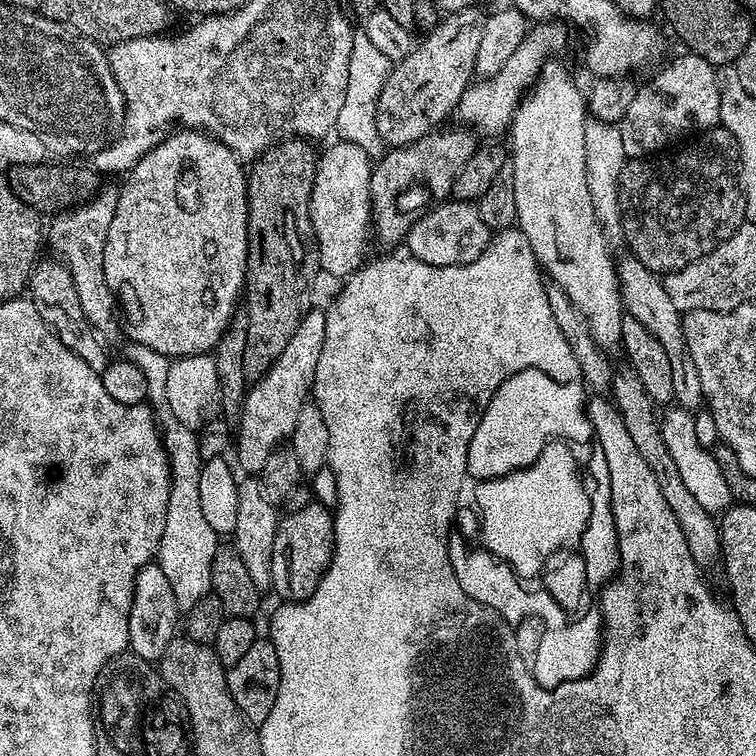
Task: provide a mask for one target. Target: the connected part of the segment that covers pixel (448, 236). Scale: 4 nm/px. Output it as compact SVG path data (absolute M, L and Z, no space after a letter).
M447 199L428 211L408 231L407 251L415 260L430 266L469 264L483 254L490 243L490 229L484 224L475 203L467 200Z

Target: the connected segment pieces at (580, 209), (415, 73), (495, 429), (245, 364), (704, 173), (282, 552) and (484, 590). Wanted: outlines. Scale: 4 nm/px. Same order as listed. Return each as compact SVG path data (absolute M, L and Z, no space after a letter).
M545 67L540 73L539 78L531 88L527 89L526 95L516 106L516 113L512 119L512 127L510 129L510 137L512 136L512 144L510 143L510 189L516 207L515 223L521 232L530 242L530 246L536 255L536 262L546 273L547 279L551 281L555 287L567 294L570 302L574 302L576 309L582 314L582 318L586 322L586 326L590 330L590 334L594 338L594 342L603 350L616 348L620 342L622 334L622 318L625 316L624 304L620 295L620 280L617 276L617 265L612 260L612 256L608 253L608 240L604 229L601 227L599 218L596 217L595 207L590 200L590 190L587 189L586 180L586 141L583 133L584 123L586 121L586 96L580 88L563 72L560 68Z
M474 7L445 15L444 21L389 71L376 107L381 145L394 149L418 142L455 113L462 94L474 80L478 42L484 29L480 11Z
M537 368L511 375L492 395L471 438L467 450L468 476L476 482L504 477L533 464L547 440L572 441L582 433L591 435L588 397L584 392L581 381L562 381Z
M285 138L282 143L275 144L265 152L260 153L251 165L247 173L248 178L248 275L246 277L246 304L248 300L248 309L246 315L248 325L246 326L246 355L242 357L242 370L248 375L249 381L255 382L260 379L264 373L270 370L270 366L280 357L282 350L294 338L294 330L302 322L302 318L313 307L312 304L312 279L318 273L318 252L314 247L314 237L312 234L312 219L308 217L308 203L312 197L312 183L316 177L316 161L318 152L315 152L313 145L303 138Z
M723 126L709 128L697 140L700 140L697 144L692 144L689 148L680 148L677 152L670 153L669 156L656 154L651 158L629 159L621 172L619 204L622 213L622 237L624 236L625 242L628 243L629 250L627 251L633 257L639 259L642 266L657 274L677 272L694 262L698 262L698 258L702 258L706 254L713 252L718 245L726 242L726 238L733 236L746 223L744 214L744 190L740 182L740 147L738 146L738 142L732 137L730 130Z
M309 502L305 508L292 512L281 519L274 534L271 587L288 602L309 600L318 582L332 561L334 543L334 516L323 504Z
M453 543L451 550L452 565L458 574L458 582L462 590L466 590L466 594L474 602L496 613L501 621L509 620L512 624L520 624L543 610L545 601L541 593L528 592L527 586L524 585L527 583L522 582L521 577L517 576L516 571L504 560L498 559L480 546L477 546L473 552L467 552L462 545Z

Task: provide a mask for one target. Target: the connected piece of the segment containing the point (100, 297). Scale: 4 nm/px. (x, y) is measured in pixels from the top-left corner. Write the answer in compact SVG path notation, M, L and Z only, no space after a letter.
M101 187L100 191L86 204L70 208L55 217L46 242L53 250L60 252L59 259L70 270L74 278L74 286L78 290L78 302L82 302L82 310L91 327L100 330L112 312L113 301L110 299L108 284L104 281L104 247L106 234L110 230L110 222L114 222L116 203L120 197L119 187Z

